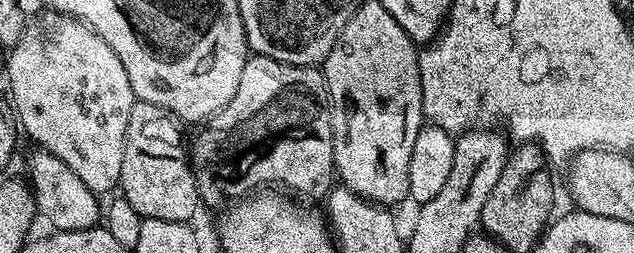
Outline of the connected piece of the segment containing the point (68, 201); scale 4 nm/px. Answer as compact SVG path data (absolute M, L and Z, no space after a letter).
M35 149L35 152L31 155L31 160L27 163L27 175L26 178L29 180L31 192L35 194L36 212L38 212L42 218L44 215L44 217L52 223L50 226L54 228L54 230L76 231L77 229L89 229L100 222L100 196L96 194L96 192L91 191L89 185L85 185L85 181L81 181L81 177L77 177L77 173L73 173L73 169L69 169L69 165L65 165L65 161L61 161L53 153L42 149Z

